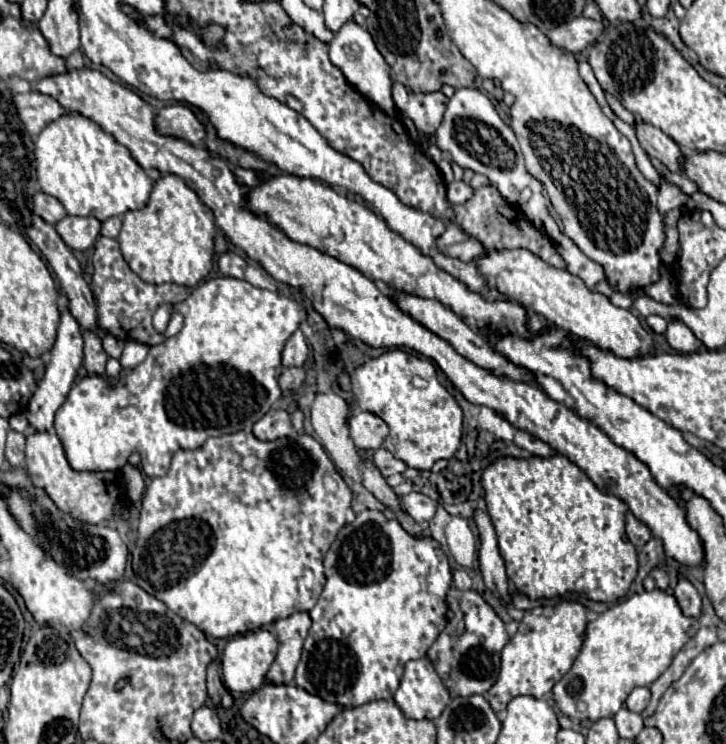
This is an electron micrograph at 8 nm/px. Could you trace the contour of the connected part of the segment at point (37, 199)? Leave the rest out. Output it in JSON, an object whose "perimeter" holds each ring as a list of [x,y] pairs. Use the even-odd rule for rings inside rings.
{"perimeter":[[[38,192],[34,196],[34,212],[40,218],[44,218],[48,224],[60,222],[60,218],[64,218],[64,214],[66,214],[64,206],[56,198],[52,198],[48,194],[42,194],[42,192]]]}

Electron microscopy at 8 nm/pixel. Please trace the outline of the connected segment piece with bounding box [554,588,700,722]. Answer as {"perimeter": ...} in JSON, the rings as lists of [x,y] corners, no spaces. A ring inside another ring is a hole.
{"perimeter":[[[658,588],[652,592],[634,594],[622,602],[616,602],[612,608],[608,608],[604,614],[598,614],[592,622],[586,626],[586,636],[580,648],[580,654],[576,656],[572,668],[562,676],[560,682],[554,686],[554,702],[556,706],[570,718],[578,720],[600,720],[600,718],[612,718],[622,706],[628,694],[638,686],[650,686],[672,662],[672,658],[678,654],[678,650],[698,632],[700,622],[696,618],[686,618],[672,594],[666,594]],[[576,702],[586,702],[586,712],[576,712]]]}

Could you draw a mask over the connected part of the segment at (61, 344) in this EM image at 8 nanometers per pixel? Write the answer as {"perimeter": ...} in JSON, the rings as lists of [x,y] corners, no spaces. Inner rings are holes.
{"perimeter":[[[62,312],[62,322],[58,328],[58,338],[56,344],[50,352],[50,362],[46,366],[46,374],[38,384],[38,390],[34,392],[28,410],[26,410],[26,418],[30,422],[30,426],[34,426],[38,432],[42,432],[46,426],[54,426],[54,416],[56,410],[66,402],[68,398],[68,390],[74,384],[76,372],[82,364],[82,336],[80,336],[80,326],[78,322],[72,318],[70,312]]]}

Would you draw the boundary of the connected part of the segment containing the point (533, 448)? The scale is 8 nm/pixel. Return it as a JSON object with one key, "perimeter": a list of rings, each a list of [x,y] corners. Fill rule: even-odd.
{"perimeter":[[[518,432],[518,434],[514,436],[514,442],[516,442],[520,448],[524,448],[526,452],[530,452],[532,456],[538,456],[538,458],[548,458],[548,456],[556,456],[556,454],[558,454],[558,452],[552,450],[546,442],[534,438],[534,436],[528,434],[528,432]]]}

